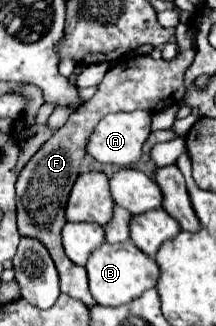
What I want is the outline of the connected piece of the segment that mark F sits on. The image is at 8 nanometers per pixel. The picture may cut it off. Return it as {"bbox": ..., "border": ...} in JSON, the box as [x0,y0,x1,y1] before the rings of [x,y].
{"bbox":[17,23,195,305],"border":[[[179,23],[177,25],[177,45],[179,55],[175,61],[163,61],[143,55],[131,55],[117,65],[113,65],[105,79],[99,83],[97,93],[93,99],[81,107],[81,111],[71,113],[67,123],[57,129],[49,141],[43,143],[43,147],[29,159],[29,163],[21,169],[17,179],[17,227],[21,237],[31,237],[41,241],[51,259],[55,261],[55,267],[59,271],[61,279],[61,291],[83,301],[85,305],[95,305],[95,299],[89,293],[87,287],[87,271],[79,265],[75,265],[61,247],[61,227],[67,223],[65,219],[65,203],[69,197],[69,191],[79,175],[79,165],[85,157],[85,143],[93,131],[93,127],[107,115],[117,111],[137,111],[145,109],[151,113],[157,113],[165,109],[167,105],[177,105],[181,101],[181,95],[185,93],[183,87],[183,73],[185,67],[189,67],[193,55],[195,55],[195,31],[189,25]]]}

